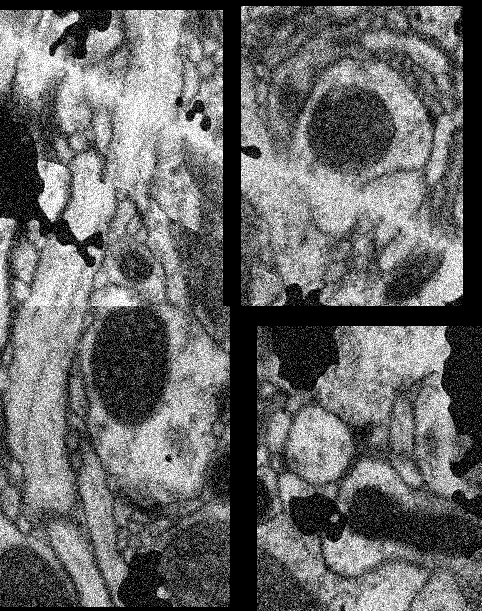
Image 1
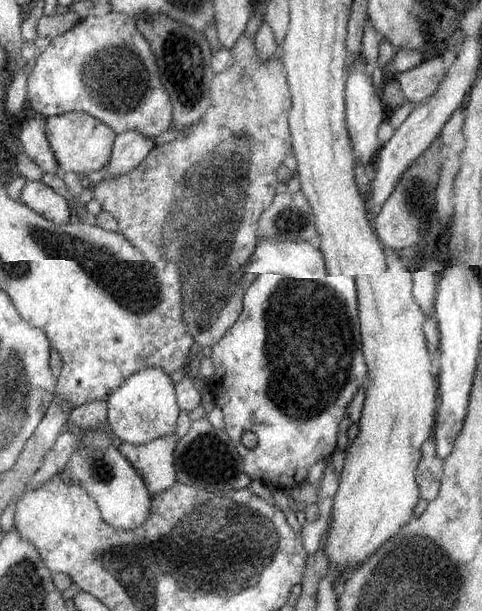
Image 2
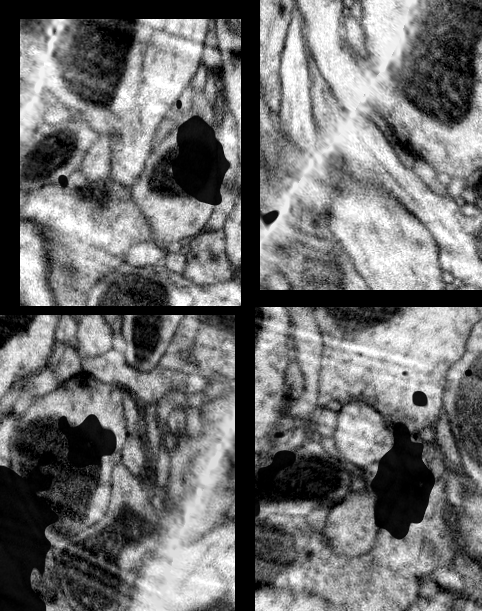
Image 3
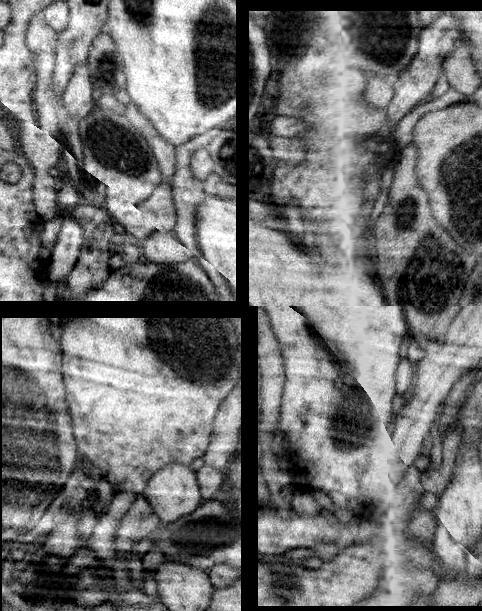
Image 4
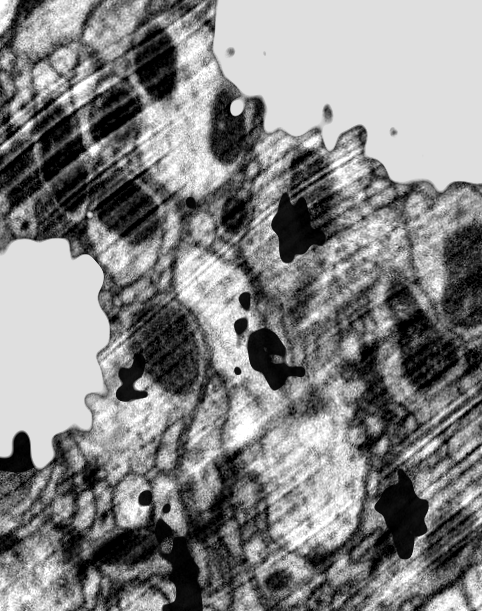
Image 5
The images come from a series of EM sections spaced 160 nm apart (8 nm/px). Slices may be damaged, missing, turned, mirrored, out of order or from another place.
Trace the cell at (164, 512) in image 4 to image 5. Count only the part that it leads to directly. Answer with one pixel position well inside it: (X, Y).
(133, 499)

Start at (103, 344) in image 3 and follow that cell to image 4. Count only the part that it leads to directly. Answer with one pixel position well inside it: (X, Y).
(459, 68)

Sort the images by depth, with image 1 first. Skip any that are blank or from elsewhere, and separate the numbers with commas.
1, 2, 3, 4, 5

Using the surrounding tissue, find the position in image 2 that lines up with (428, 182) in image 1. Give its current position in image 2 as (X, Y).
(38, 122)

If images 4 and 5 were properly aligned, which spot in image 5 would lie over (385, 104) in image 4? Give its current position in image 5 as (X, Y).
(369, 168)

